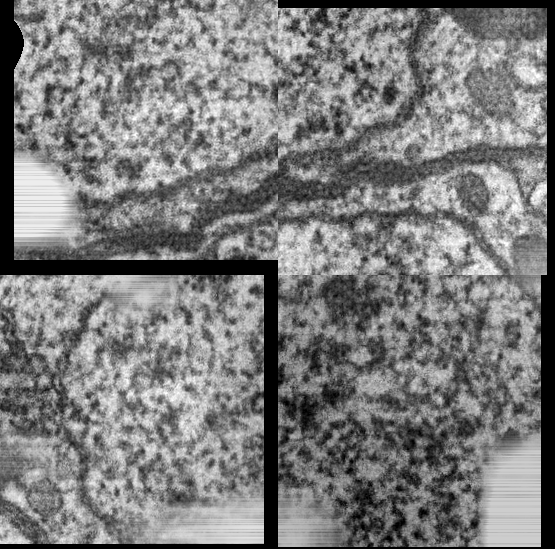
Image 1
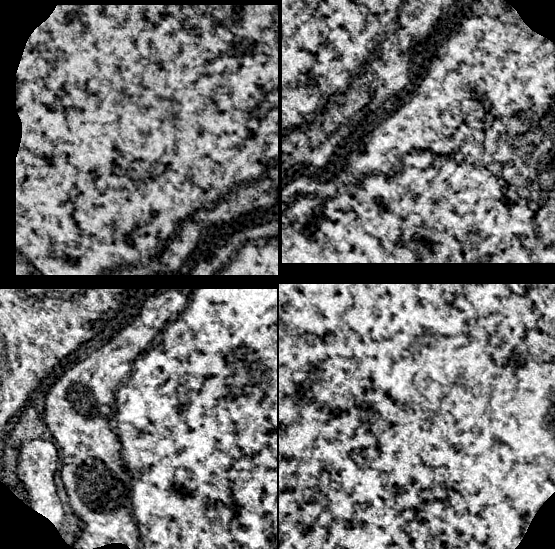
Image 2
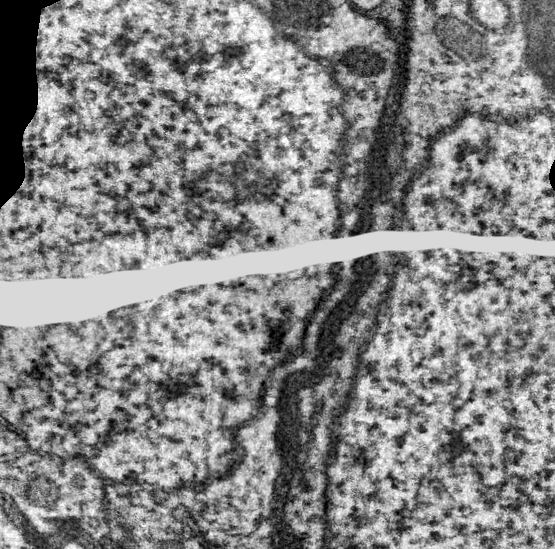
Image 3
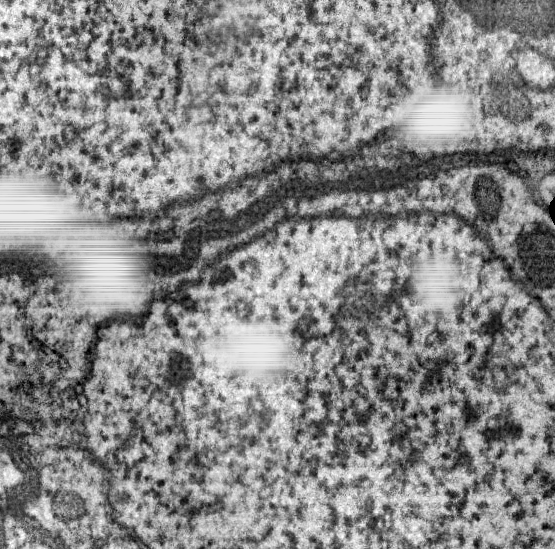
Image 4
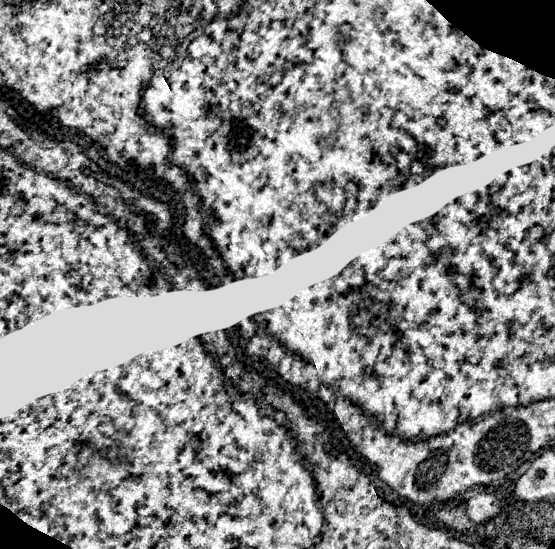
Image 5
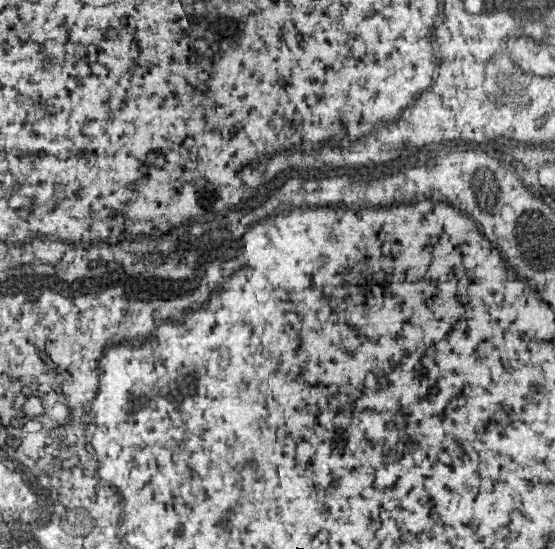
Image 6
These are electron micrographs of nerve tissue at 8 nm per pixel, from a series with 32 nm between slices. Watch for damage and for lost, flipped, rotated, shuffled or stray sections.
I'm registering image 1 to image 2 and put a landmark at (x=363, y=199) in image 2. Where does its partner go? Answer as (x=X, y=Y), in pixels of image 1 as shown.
(x=162, y=296)

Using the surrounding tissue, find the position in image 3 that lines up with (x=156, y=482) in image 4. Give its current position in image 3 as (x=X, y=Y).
(x=68, y=408)

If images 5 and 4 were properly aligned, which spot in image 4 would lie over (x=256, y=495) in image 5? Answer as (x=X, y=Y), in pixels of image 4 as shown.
(x=366, y=81)

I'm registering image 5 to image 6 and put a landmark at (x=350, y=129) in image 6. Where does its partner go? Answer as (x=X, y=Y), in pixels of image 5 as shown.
(x=278, y=433)

